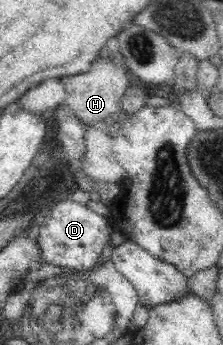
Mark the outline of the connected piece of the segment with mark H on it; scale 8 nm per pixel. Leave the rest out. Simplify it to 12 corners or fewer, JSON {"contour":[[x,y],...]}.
{"contour":[[98,58],[63,77],[64,103],[84,127],[120,118],[126,69]]}

